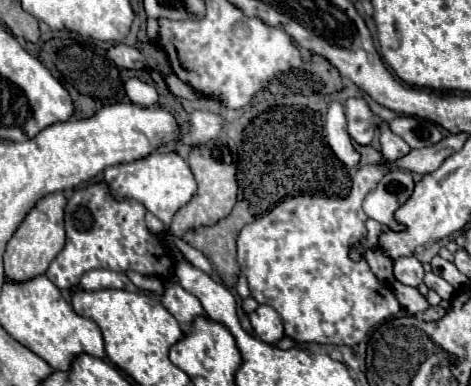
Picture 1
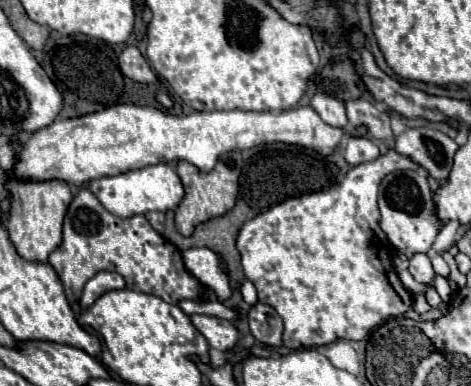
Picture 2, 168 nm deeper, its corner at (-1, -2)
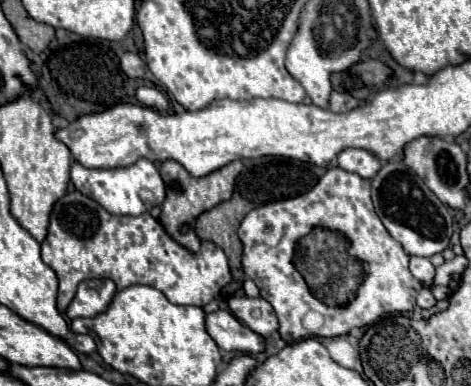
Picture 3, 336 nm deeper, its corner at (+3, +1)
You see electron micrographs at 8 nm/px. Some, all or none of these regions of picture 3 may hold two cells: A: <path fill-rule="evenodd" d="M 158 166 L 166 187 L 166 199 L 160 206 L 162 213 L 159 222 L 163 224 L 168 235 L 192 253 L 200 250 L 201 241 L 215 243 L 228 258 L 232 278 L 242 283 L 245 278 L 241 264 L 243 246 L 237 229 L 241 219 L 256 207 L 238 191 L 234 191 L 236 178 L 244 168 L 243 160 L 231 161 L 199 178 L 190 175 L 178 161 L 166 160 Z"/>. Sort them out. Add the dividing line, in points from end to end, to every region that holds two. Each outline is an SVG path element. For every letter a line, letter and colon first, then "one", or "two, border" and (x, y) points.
A: two, border (234, 191), (229, 199), (205, 210), (197, 218), (194, 232), (201, 240)

